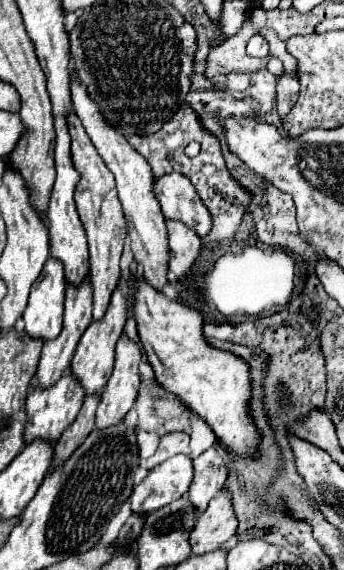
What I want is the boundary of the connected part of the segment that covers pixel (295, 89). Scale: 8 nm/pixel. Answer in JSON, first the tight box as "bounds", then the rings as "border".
{"bounds":[277,75,299,117],"border":[[[281,75],[279,83],[277,83],[277,111],[279,117],[287,115],[291,111],[291,107],[295,105],[295,99],[299,95],[299,79],[291,77],[291,75]]]}

